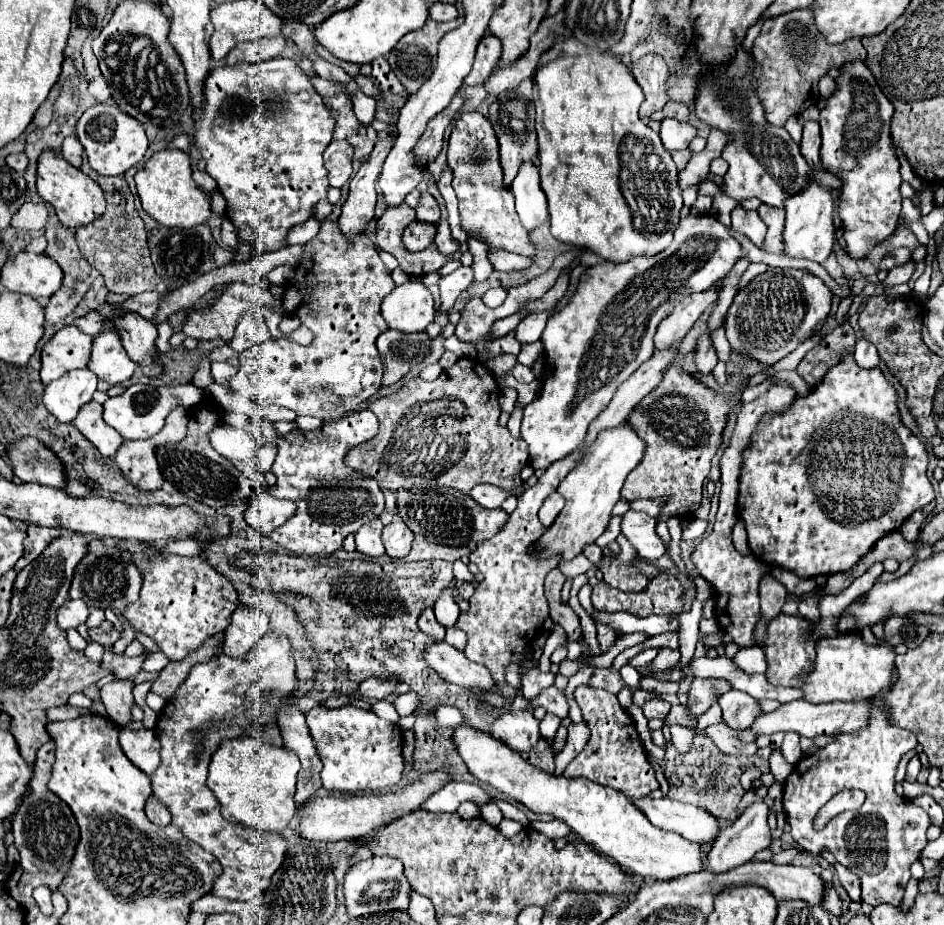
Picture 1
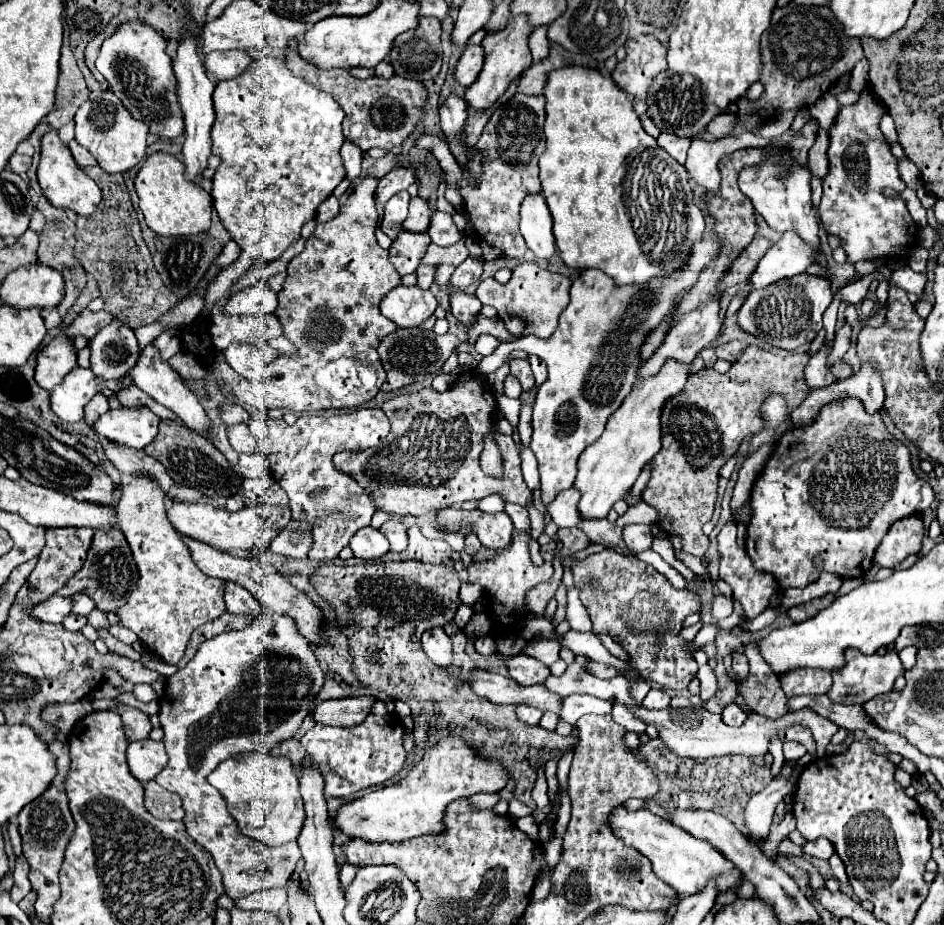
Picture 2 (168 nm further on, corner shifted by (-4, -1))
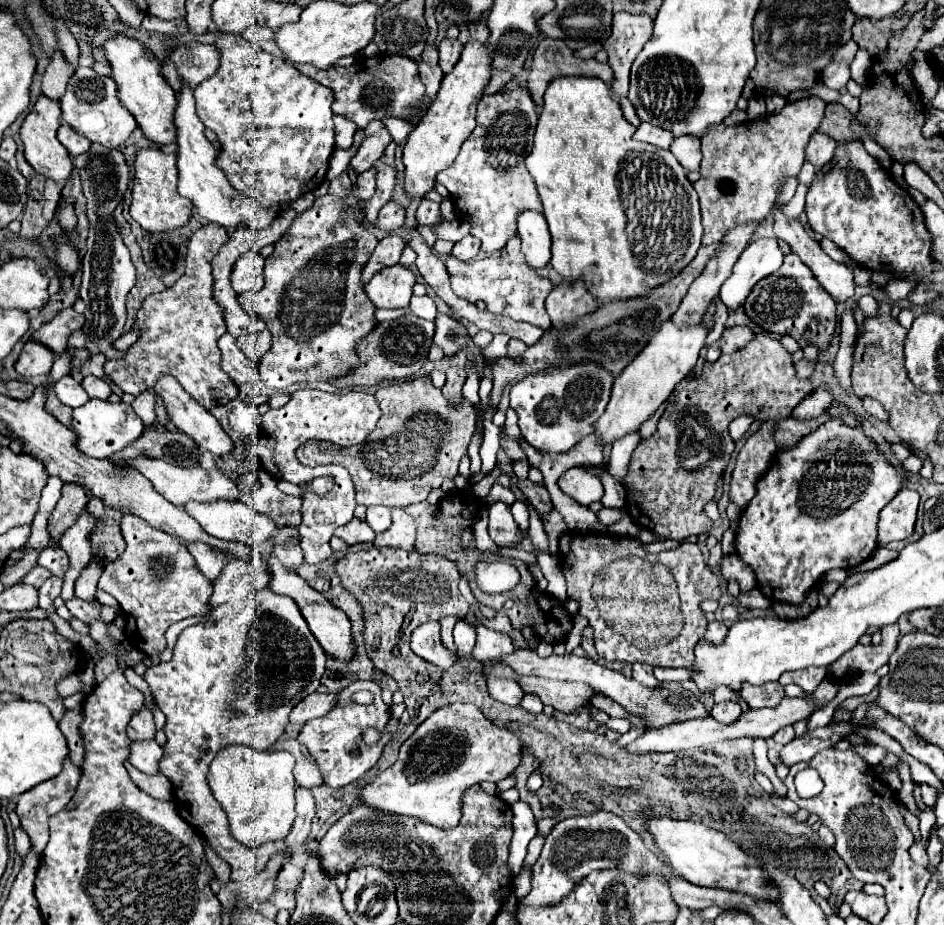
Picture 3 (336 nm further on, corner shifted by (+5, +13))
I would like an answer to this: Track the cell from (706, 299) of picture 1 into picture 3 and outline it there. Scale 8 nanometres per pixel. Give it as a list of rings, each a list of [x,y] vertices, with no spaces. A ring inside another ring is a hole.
[[[809,96],[797,102],[789,102],[779,114],[769,114],[757,120],[743,122],[739,126],[717,124],[701,136],[701,178],[693,184],[701,202],[703,216],[703,246],[723,240],[723,236],[741,226],[763,220],[781,190],[781,180],[797,176],[805,162],[805,144],[817,130],[825,116],[825,102],[817,96]]]

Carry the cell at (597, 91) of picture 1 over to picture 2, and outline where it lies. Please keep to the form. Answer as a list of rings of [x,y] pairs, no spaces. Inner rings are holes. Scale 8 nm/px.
[[[580,66],[554,70],[554,74],[548,76],[544,96],[546,150],[540,158],[540,184],[544,196],[528,196],[522,202],[520,234],[526,240],[526,246],[538,260],[552,258],[558,246],[564,266],[574,272],[600,268],[614,278],[616,286],[646,284],[680,270],[686,264],[694,242],[704,234],[704,214],[698,208],[698,200],[694,200],[684,166],[674,162],[670,154],[658,148],[656,138],[644,132],[640,118],[632,108],[634,96],[620,90],[610,74]]]

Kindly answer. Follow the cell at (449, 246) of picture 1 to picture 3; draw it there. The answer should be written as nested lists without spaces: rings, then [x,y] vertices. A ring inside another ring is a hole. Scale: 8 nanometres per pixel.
[[[421,200],[419,208],[417,208],[417,222],[419,224],[427,224],[427,226],[435,226],[441,222],[441,210],[437,202],[429,202],[429,200]]]

